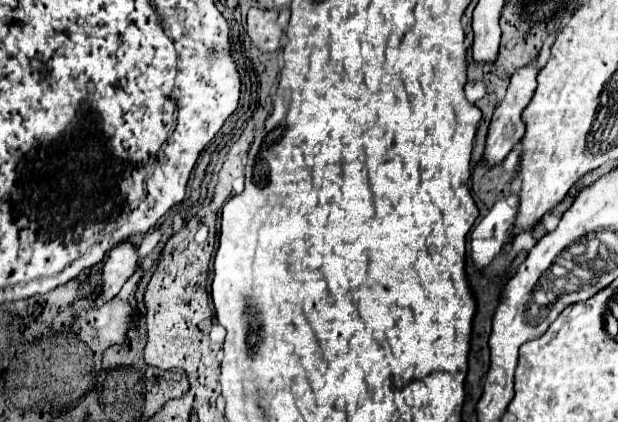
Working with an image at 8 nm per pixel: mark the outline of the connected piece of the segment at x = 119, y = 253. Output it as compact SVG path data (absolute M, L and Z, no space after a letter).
M124 241L120 245L116 245L104 265L104 273L102 273L102 295L94 299L96 305L106 303L108 299L114 299L118 295L118 291L122 289L122 285L136 273L140 263L138 257L138 249L134 243Z

